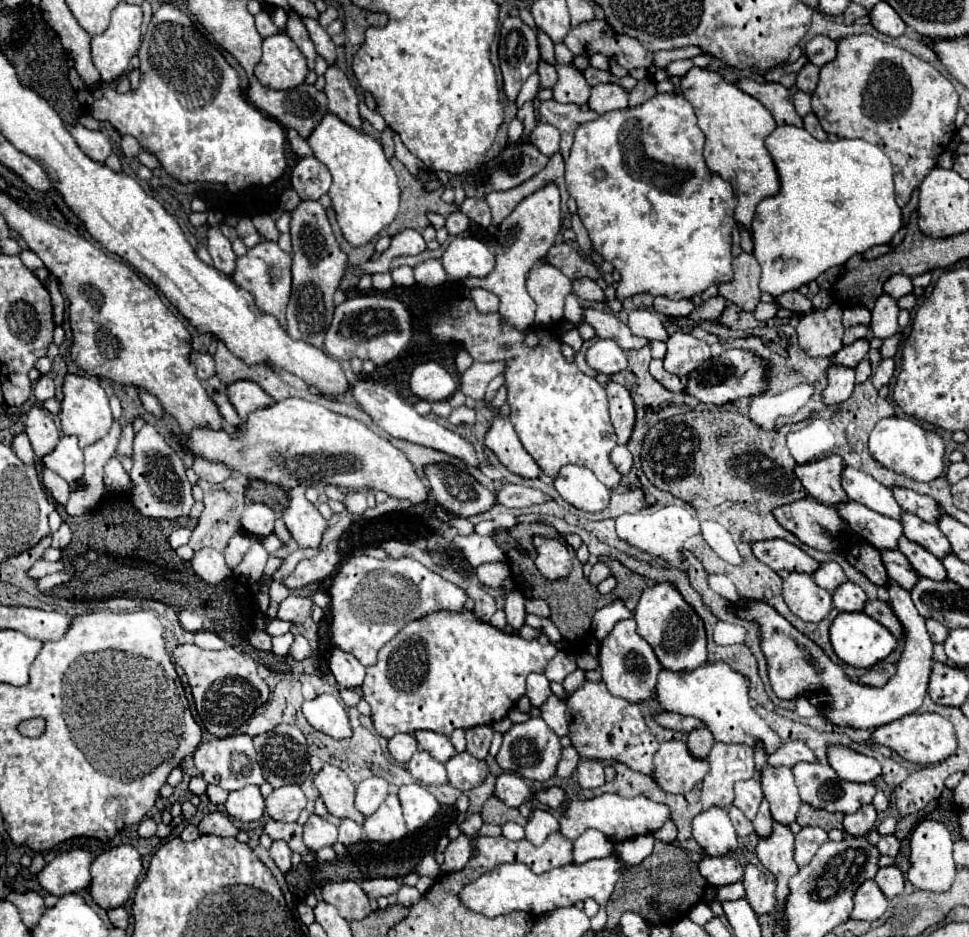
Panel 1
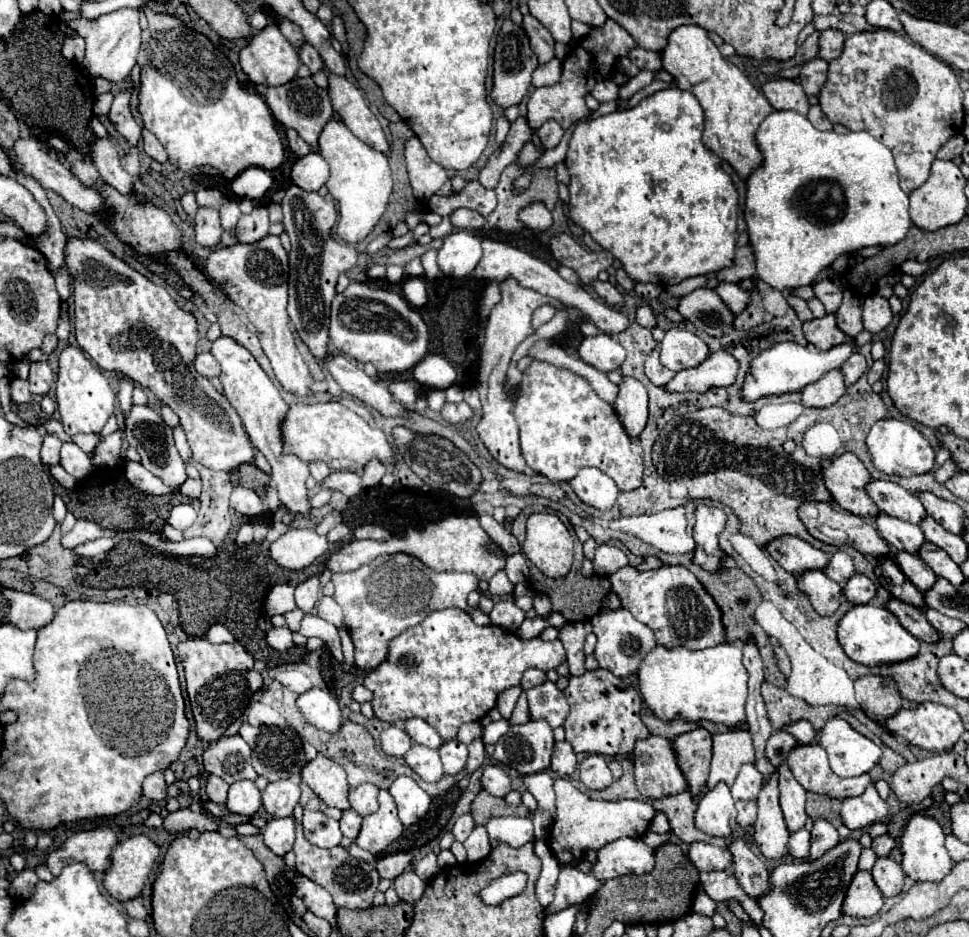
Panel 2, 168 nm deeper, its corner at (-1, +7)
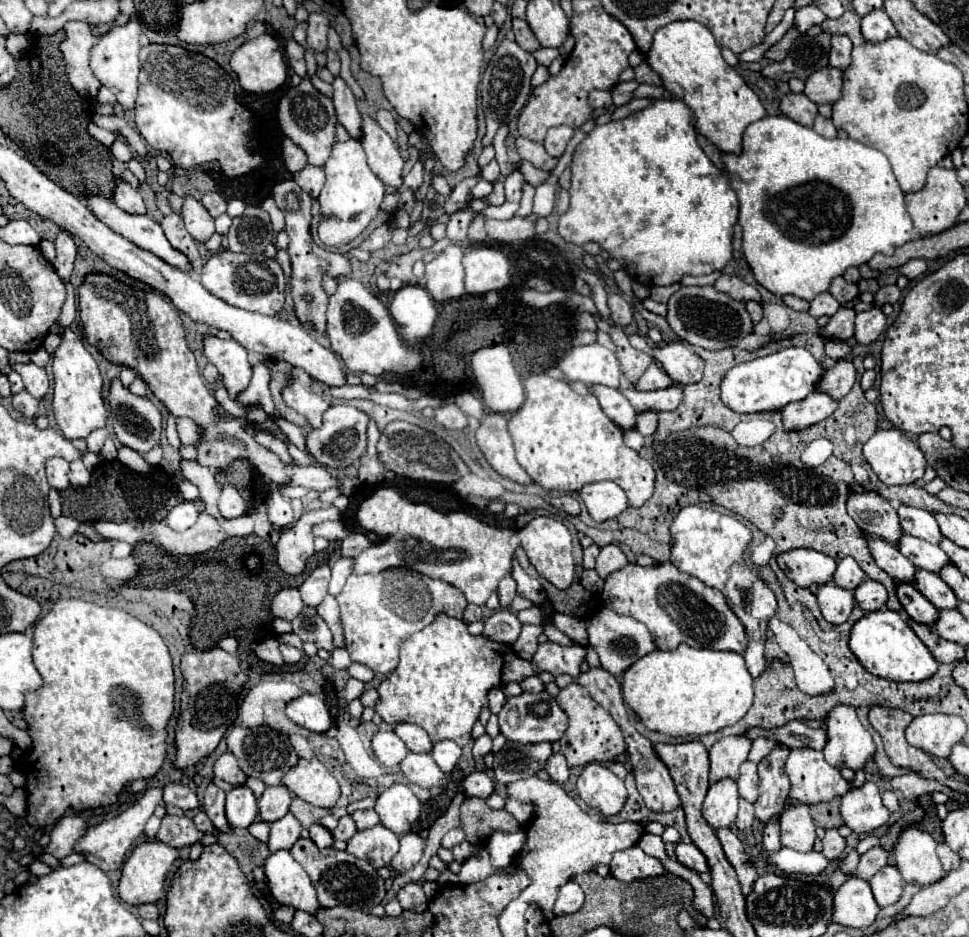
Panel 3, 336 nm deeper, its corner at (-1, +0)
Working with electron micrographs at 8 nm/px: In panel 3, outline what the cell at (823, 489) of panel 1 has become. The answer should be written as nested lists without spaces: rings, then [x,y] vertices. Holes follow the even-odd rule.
[[[874,491],[852,493],[846,509],[848,509],[848,515],[858,523],[858,527],[866,535],[884,539],[886,543],[892,543],[894,547],[898,547],[898,541],[900,541],[900,535],[904,535],[904,529],[900,527],[898,513],[890,501],[886,501]]]

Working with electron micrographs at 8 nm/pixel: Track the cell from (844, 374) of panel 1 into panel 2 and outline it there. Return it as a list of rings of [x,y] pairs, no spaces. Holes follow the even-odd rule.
[[[830,370],[818,382],[802,388],[802,404],[810,408],[832,406],[834,402],[840,400],[844,392],[846,392],[844,374],[840,370]]]

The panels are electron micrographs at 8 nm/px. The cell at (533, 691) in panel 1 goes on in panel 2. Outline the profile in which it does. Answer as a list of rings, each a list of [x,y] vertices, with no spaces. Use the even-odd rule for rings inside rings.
[[[530,668],[530,670],[524,672],[520,686],[522,686],[524,690],[528,690],[528,688],[540,686],[540,684],[544,684],[544,682],[546,682],[546,672],[542,672],[542,670],[538,670],[538,668]]]

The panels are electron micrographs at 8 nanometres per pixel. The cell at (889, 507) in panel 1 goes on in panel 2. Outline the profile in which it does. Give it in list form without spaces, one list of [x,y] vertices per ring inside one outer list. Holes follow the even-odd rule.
[[[870,480],[868,496],[880,508],[880,512],[888,516],[894,516],[912,524],[920,524],[920,520],[926,516],[926,510],[920,504],[920,500],[894,482]]]

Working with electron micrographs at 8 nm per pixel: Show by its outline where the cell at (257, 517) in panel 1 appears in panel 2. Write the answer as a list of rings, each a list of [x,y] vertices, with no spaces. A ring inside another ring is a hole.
[[[236,486],[236,490],[232,492],[230,496],[230,504],[236,512],[248,516],[248,518],[256,518],[260,514],[264,514],[264,502],[260,500],[260,496],[250,490],[250,488],[242,488],[242,486]]]

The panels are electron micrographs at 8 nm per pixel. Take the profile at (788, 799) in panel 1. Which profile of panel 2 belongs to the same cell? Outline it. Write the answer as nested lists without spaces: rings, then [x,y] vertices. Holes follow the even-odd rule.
[[[780,764],[778,770],[778,788],[780,788],[780,808],[784,812],[784,820],[790,832],[796,832],[806,822],[804,798],[806,790],[796,782],[792,770],[786,764]]]

